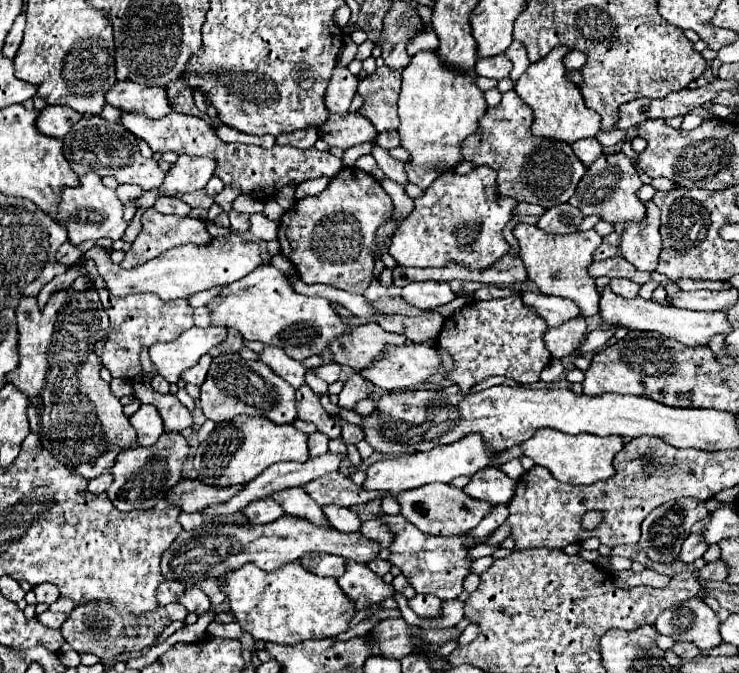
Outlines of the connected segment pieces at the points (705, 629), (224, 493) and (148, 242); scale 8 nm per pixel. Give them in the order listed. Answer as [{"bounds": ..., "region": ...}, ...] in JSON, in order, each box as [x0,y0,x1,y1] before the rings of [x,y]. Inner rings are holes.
[{"bounds":[655,599,721,649],"region":[[[687,599],[665,609],[657,617],[655,627],[675,641],[691,641],[699,649],[713,649],[721,643],[719,619],[713,609],[699,599]]]},{"bounds":[167,479,243,513],"region":[[[183,479],[171,489],[171,493],[167,493],[167,499],[179,503],[181,511],[203,513],[203,509],[231,499],[235,493],[239,493],[239,489],[243,489],[243,485],[217,489],[217,487],[207,487],[197,479]]]},{"bounds":[121,207,211,269],"region":[[[149,207],[143,217],[141,217],[141,233],[137,235],[137,239],[133,241],[131,249],[127,251],[125,259],[121,261],[123,269],[133,269],[135,265],[143,265],[149,259],[159,257],[163,251],[179,247],[179,245],[187,245],[187,243],[195,243],[195,245],[207,245],[211,243],[211,235],[207,231],[207,225],[203,219],[193,219],[193,217],[179,217],[179,215],[163,215],[157,213],[155,207]]]}]

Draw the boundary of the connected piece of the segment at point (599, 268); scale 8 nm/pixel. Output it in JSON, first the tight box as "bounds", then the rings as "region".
{"bounds":[589,257,651,283],"region":[[[611,257],[611,259],[603,259],[603,261],[593,261],[589,265],[589,275],[593,279],[597,277],[625,277],[625,279],[631,279],[635,283],[647,283],[651,281],[651,273],[641,273],[637,271],[627,259],[623,257]]]}

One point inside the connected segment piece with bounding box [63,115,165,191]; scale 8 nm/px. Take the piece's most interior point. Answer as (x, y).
(94, 144)

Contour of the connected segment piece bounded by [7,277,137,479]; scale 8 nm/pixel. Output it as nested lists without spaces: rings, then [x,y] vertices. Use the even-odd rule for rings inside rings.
[[[81,277],[81,279],[75,281],[75,285],[73,285],[71,289],[65,289],[65,291],[59,291],[59,293],[51,295],[51,299],[47,301],[47,305],[45,305],[43,309],[37,307],[37,301],[35,301],[33,297],[27,297],[27,299],[23,299],[23,301],[19,303],[19,307],[17,307],[15,313],[17,313],[17,331],[19,331],[19,365],[17,365],[15,371],[11,371],[11,373],[7,375],[7,381],[13,383],[17,389],[21,389],[21,391],[27,395],[27,399],[29,399],[27,415],[29,415],[31,431],[43,441],[43,447],[45,447],[45,449],[51,449],[53,457],[55,457],[57,461],[61,461],[63,465],[67,465],[69,469],[73,469],[73,473],[77,473],[77,475],[81,475],[81,477],[85,477],[85,479],[93,479],[93,477],[97,477],[97,475],[109,471],[109,469],[113,467],[115,457],[117,457],[123,449],[137,445],[137,433],[135,433],[133,425],[129,423],[127,415],[123,413],[123,405],[119,403],[119,399],[111,393],[109,385],[99,377],[103,345],[107,343],[107,333],[109,333],[109,317],[107,317],[107,313],[105,313],[101,301],[99,301],[97,291],[95,291],[93,287],[89,287],[89,281],[87,281],[87,279]]]

